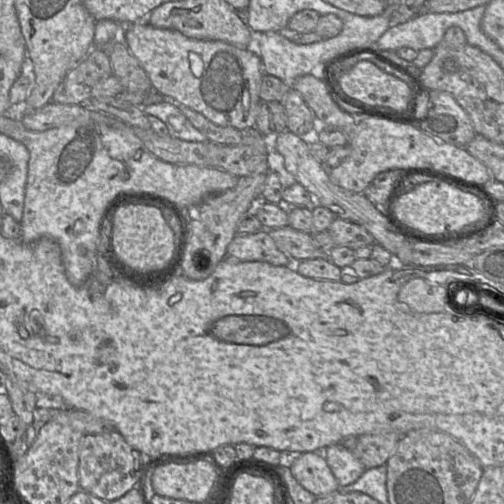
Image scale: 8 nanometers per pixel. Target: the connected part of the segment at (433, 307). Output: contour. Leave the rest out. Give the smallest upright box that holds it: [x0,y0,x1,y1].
[397,278,453,313]

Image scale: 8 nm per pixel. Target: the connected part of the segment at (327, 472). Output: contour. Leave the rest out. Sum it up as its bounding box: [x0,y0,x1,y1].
[291,452,340,497]

